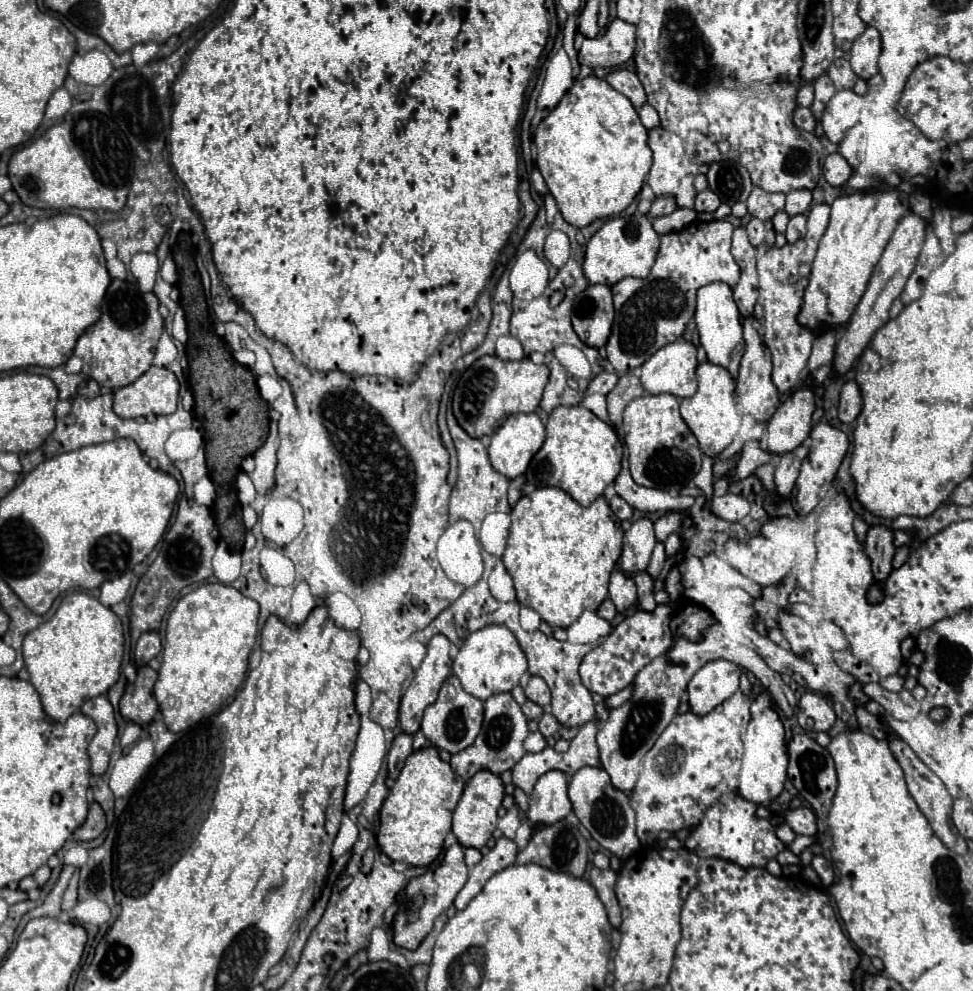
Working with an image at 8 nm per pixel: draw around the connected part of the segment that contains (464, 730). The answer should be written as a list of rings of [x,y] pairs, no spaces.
[[[449,675],[441,685],[437,701],[425,709],[421,731],[435,747],[445,749],[453,755],[467,749],[475,741],[477,733],[481,731],[481,721],[483,721],[483,703],[473,695],[465,693],[455,675]]]

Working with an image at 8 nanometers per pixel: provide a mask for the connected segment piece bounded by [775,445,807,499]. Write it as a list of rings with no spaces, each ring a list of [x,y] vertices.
[[[801,445],[793,453],[787,453],[779,459],[779,465],[775,469],[775,485],[777,485],[777,495],[781,499],[791,497],[791,491],[799,477],[799,467],[801,467],[801,461],[805,455],[807,455],[807,447]]]

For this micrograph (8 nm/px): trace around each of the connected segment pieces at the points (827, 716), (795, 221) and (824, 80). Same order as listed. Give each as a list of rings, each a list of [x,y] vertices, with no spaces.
[[[807,691],[797,703],[797,721],[803,729],[815,731],[815,733],[829,731],[835,723],[835,711],[825,697],[819,697],[817,693]]]
[[[795,215],[795,217],[791,217],[791,221],[789,221],[789,225],[787,225],[787,231],[785,231],[785,237],[787,237],[789,243],[795,243],[795,241],[799,241],[801,237],[805,237],[805,221],[807,221],[805,215]]]
[[[821,75],[821,77],[813,83],[813,87],[815,87],[815,99],[813,99],[811,111],[813,111],[815,119],[819,121],[823,109],[825,109],[825,103],[829,103],[829,99],[837,93],[837,89],[835,89],[833,81],[831,81],[827,75]]]

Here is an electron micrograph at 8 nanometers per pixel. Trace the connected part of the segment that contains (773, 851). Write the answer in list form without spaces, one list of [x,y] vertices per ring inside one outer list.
[[[739,793],[723,795],[721,801],[707,809],[703,821],[693,829],[693,835],[685,839],[685,847],[697,853],[701,859],[717,857],[725,861],[733,861],[735,865],[749,869],[749,867],[765,867],[767,861],[777,857],[785,849],[785,845],[777,839],[773,825],[767,819],[757,819],[755,805],[741,799]]]

